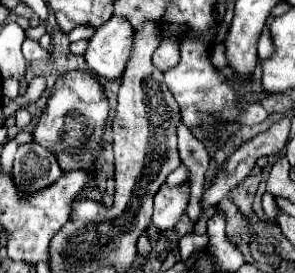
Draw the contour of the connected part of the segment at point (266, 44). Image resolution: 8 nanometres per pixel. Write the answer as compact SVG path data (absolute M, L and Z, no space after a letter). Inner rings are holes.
M265 27L259 37L259 59L267 59L271 55L271 51L273 51L273 43L269 37L269 27Z

